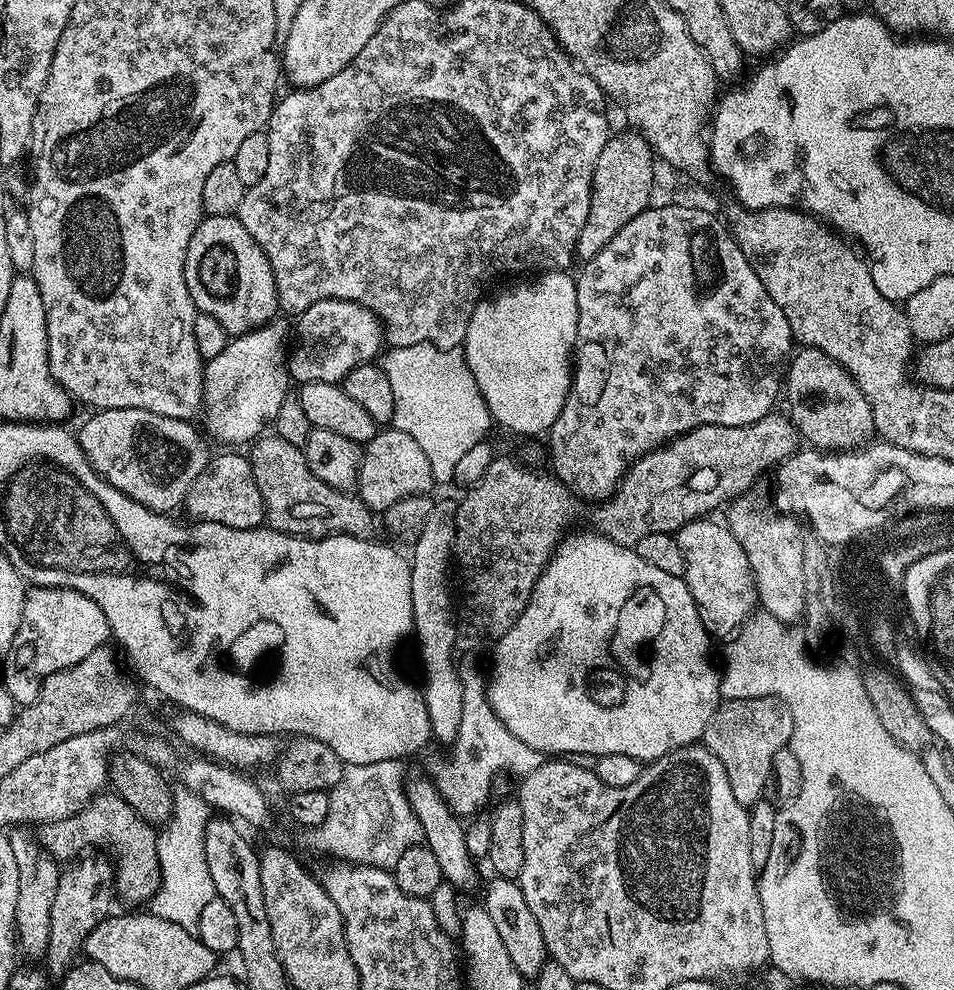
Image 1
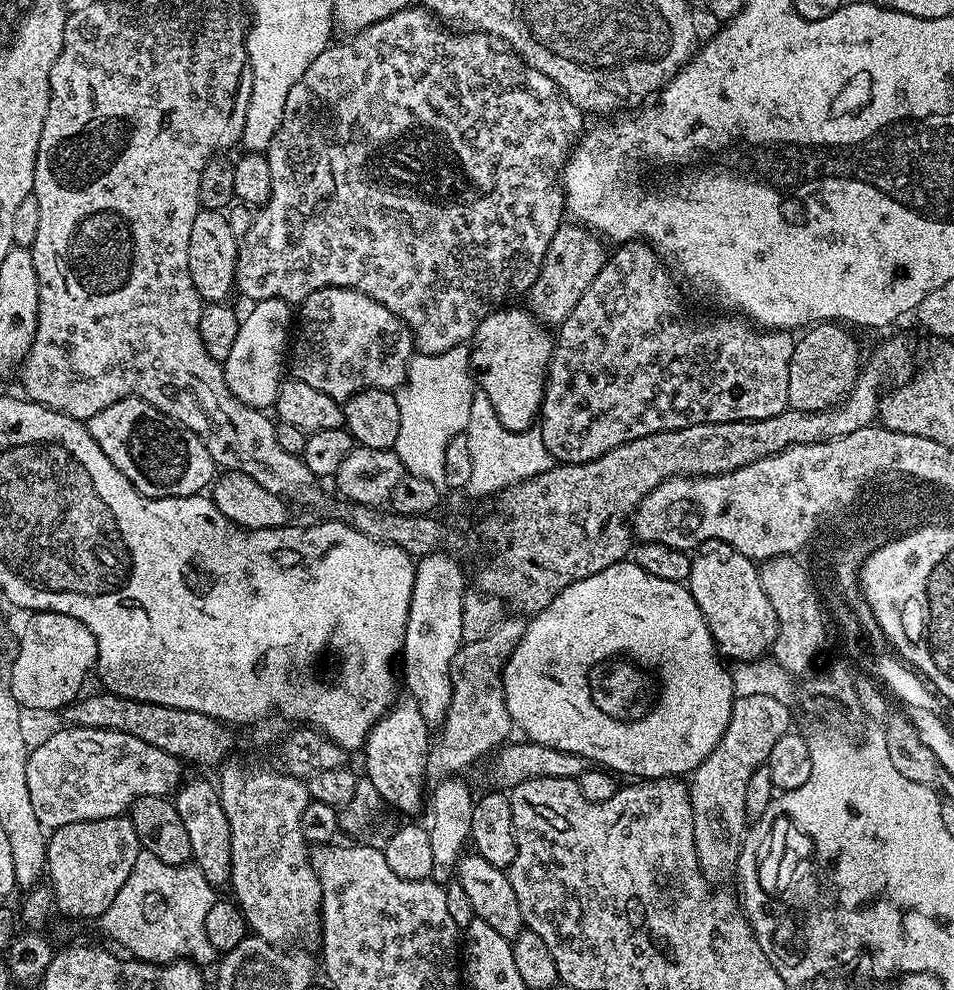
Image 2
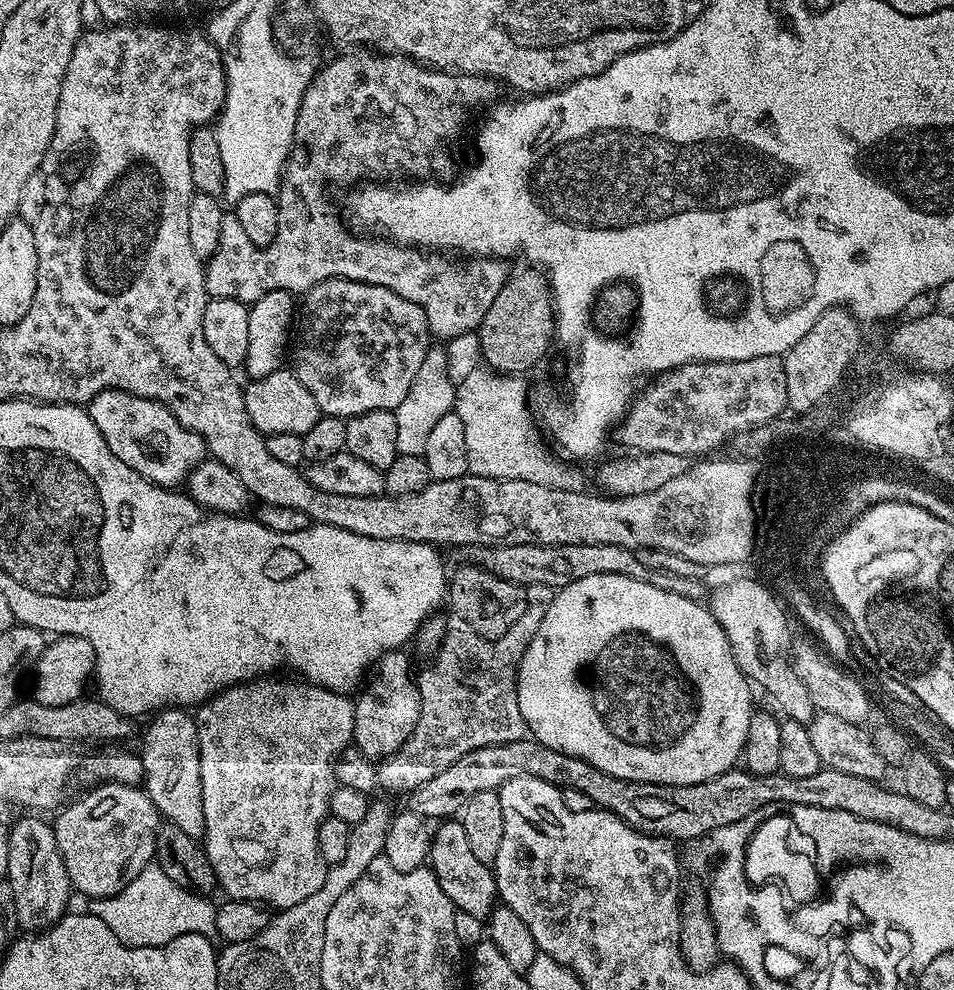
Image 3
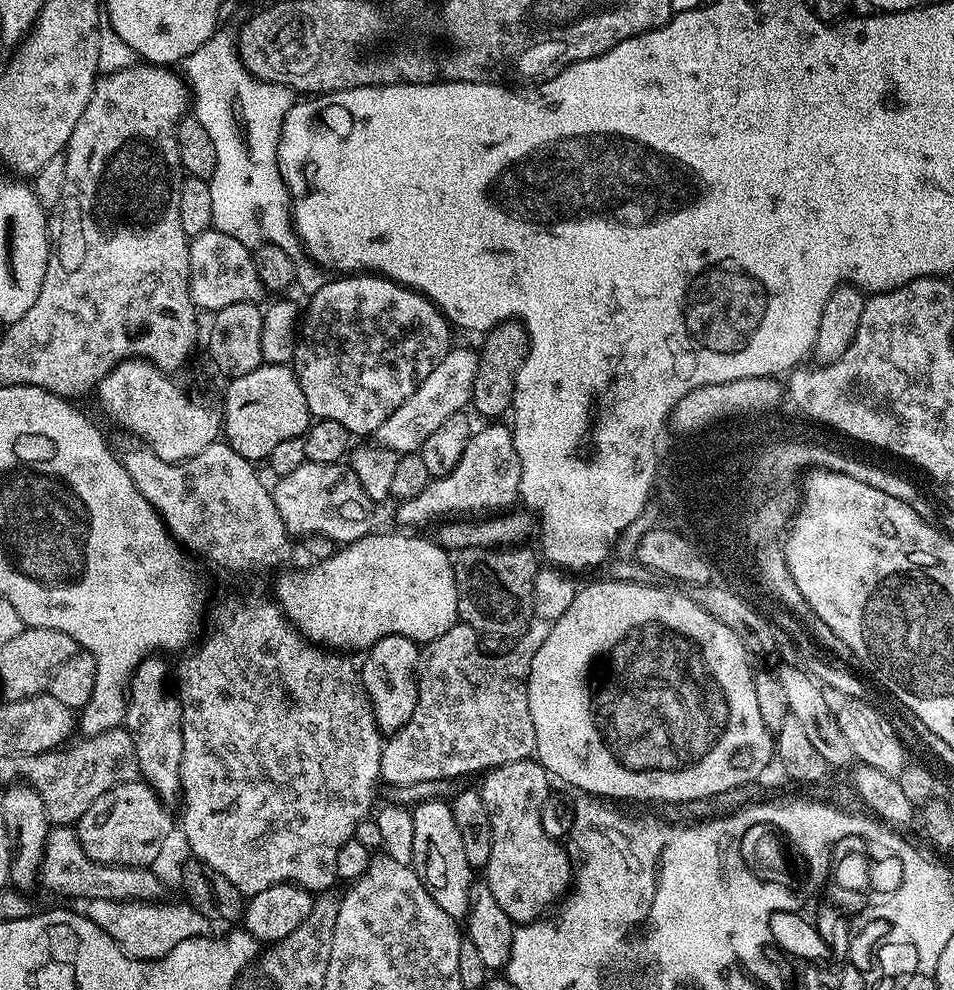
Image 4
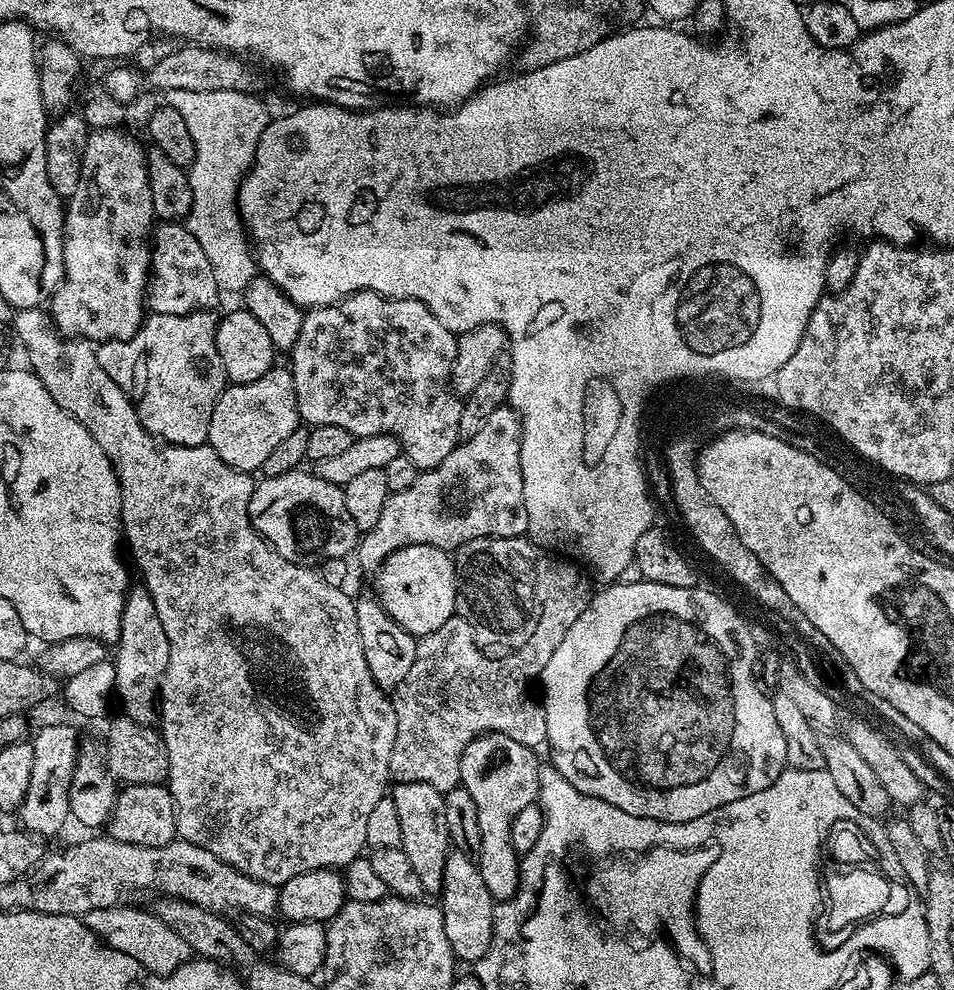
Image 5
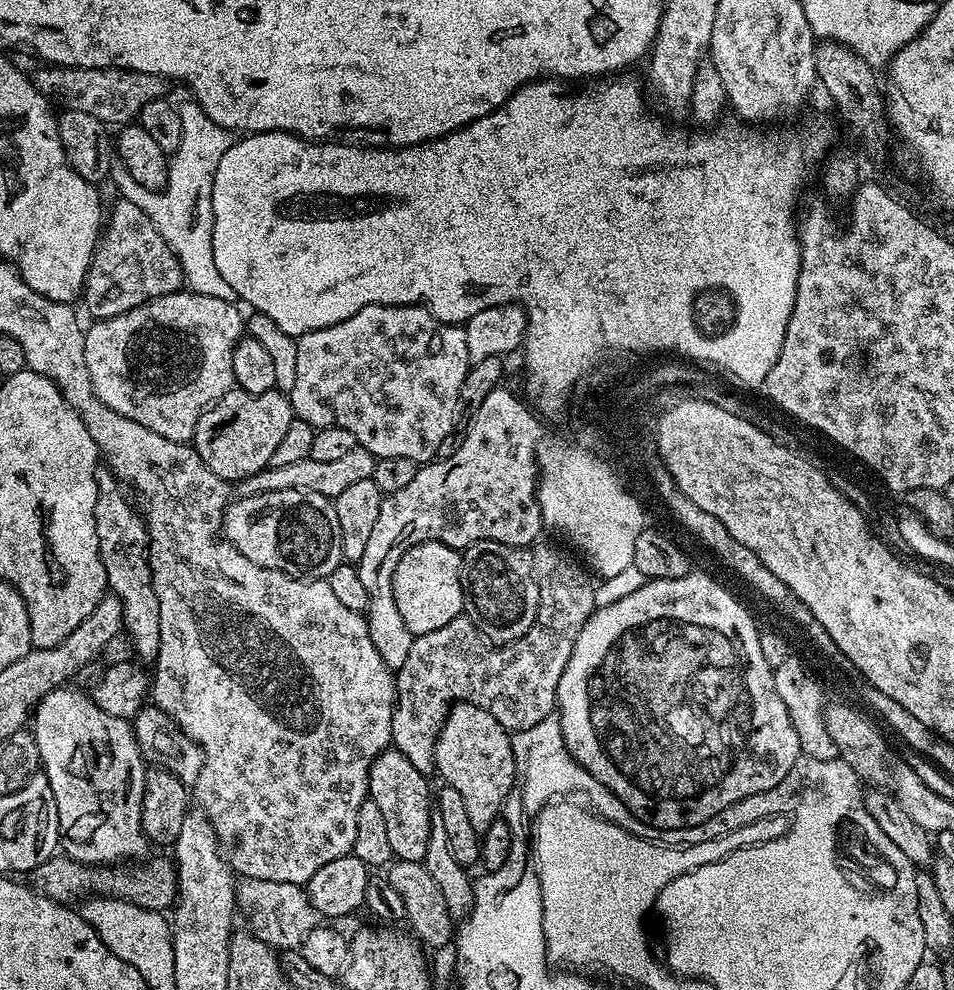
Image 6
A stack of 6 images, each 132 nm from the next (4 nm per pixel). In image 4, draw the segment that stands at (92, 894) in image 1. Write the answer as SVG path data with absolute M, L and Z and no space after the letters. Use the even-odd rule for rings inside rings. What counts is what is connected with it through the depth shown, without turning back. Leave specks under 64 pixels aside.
M139 779L128 784L114 786L82 818L76 821L76 837L82 844L82 850L96 864L121 864L131 868L147 868L155 865L168 835L172 832L172 820L168 817L169 809L154 794L148 784Z

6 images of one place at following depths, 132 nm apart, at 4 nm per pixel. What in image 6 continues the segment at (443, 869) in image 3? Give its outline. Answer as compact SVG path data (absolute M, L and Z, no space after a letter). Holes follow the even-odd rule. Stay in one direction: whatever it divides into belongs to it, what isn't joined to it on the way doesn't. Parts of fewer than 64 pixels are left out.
M388 747L373 763L368 775L368 795L382 810L390 850L396 860L423 862L430 846L430 826L434 815L434 792L428 789L429 777L410 763L397 748Z

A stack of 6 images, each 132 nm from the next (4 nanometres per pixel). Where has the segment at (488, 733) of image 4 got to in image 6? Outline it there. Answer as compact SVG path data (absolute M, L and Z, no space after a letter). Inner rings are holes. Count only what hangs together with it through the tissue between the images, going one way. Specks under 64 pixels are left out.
M537 542L530 548L532 568L538 582L538 614L522 638L509 644L493 646L481 636L474 622L467 615L461 614L454 618L454 622L446 622L446 626L439 630L430 630L430 634L422 634L413 639L410 655L395 673L396 709L392 715L391 747L406 754L406 758L410 758L410 763L419 772L428 774L435 769L436 739L446 722L449 707L457 702L482 706L482 710L494 714L494 718L498 718L498 722L502 722L502 726L512 734L530 730L530 726L538 726L538 722L557 711L556 691L562 670L566 662L570 662L570 654L582 626L586 626L598 605L594 580L586 571L585 565L575 555L567 556L562 549L544 543Z

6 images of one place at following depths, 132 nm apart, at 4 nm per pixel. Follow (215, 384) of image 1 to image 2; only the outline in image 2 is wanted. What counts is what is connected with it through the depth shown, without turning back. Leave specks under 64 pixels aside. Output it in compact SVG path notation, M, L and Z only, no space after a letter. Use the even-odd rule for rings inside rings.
M266 298L257 300L251 305L248 313L243 313L238 330L238 338L234 341L233 348L230 349L230 358L222 362L226 386L237 396L246 406L268 410L275 405L278 398L278 390L282 383L282 377L286 372L286 357L290 352L290 333L294 328L294 308L287 300L278 298Z

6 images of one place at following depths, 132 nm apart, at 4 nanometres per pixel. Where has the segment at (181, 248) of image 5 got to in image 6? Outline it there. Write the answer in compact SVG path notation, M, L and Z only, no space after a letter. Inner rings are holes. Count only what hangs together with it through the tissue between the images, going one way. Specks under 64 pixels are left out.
M126 198L112 208L112 213L107 213L106 223L102 228L102 235L96 245L96 252L92 256L92 265L88 268L88 276L84 280L84 295L82 304L88 307L89 317L92 320L105 320L114 318L123 312L134 310L138 306L148 304L152 300L162 298L171 292L179 292L185 287L184 271L167 242L161 238L154 222L143 212L134 206Z

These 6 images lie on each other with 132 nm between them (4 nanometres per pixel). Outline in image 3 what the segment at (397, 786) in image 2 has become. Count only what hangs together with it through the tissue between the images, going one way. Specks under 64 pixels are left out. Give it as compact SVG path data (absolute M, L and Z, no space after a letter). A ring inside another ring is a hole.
M404 650L385 652L375 665L370 679L363 685L363 688L365 687L364 693L358 698L355 697L354 734L352 738L355 751L361 752L367 760L379 762L388 759L389 756L393 756L404 745L406 738L410 738L414 726L418 726L420 686L414 672L412 676L412 660L406 653L407 651Z

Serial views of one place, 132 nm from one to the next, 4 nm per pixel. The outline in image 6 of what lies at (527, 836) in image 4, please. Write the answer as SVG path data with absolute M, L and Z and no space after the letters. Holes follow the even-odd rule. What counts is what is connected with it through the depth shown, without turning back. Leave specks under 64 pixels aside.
M457 702L449 707L446 722L436 739L435 771L440 772L447 787L458 790L470 823L476 832L483 834L495 820L501 819L503 812L500 811L518 784L512 736L502 722L498 722L494 714L482 710L482 706Z

